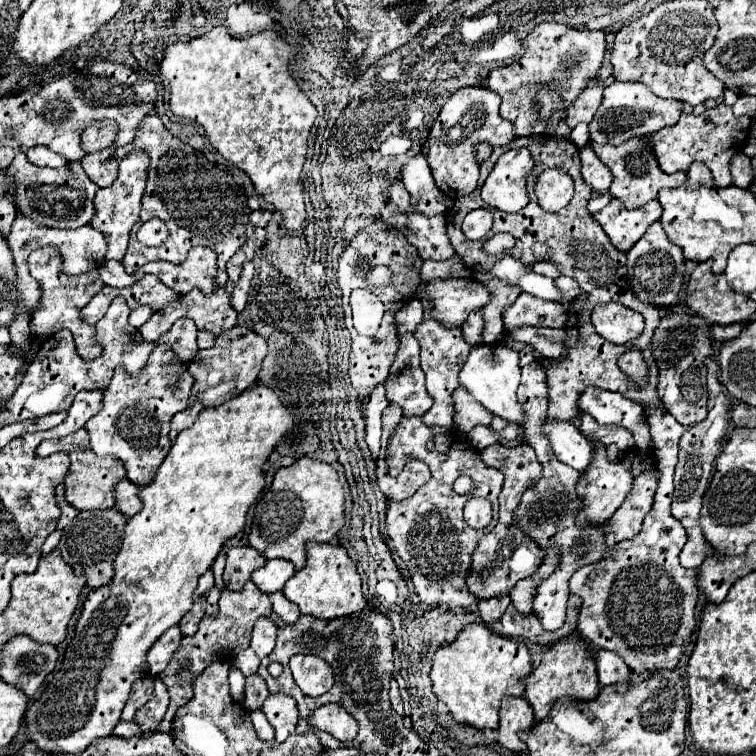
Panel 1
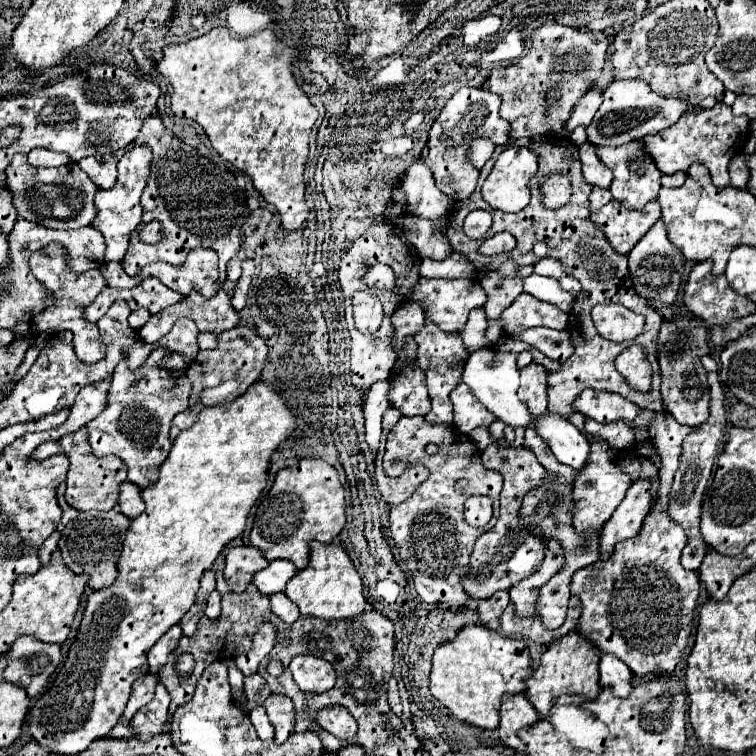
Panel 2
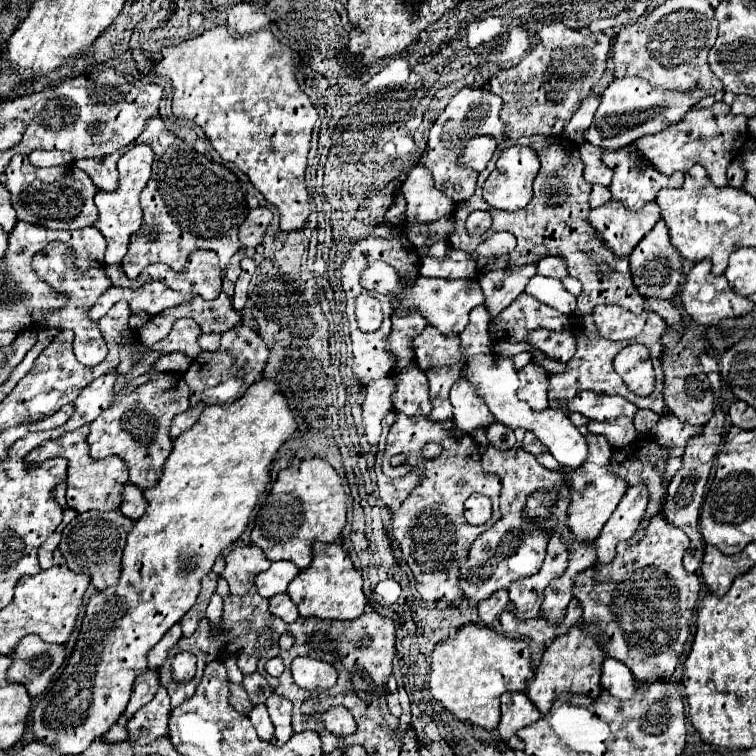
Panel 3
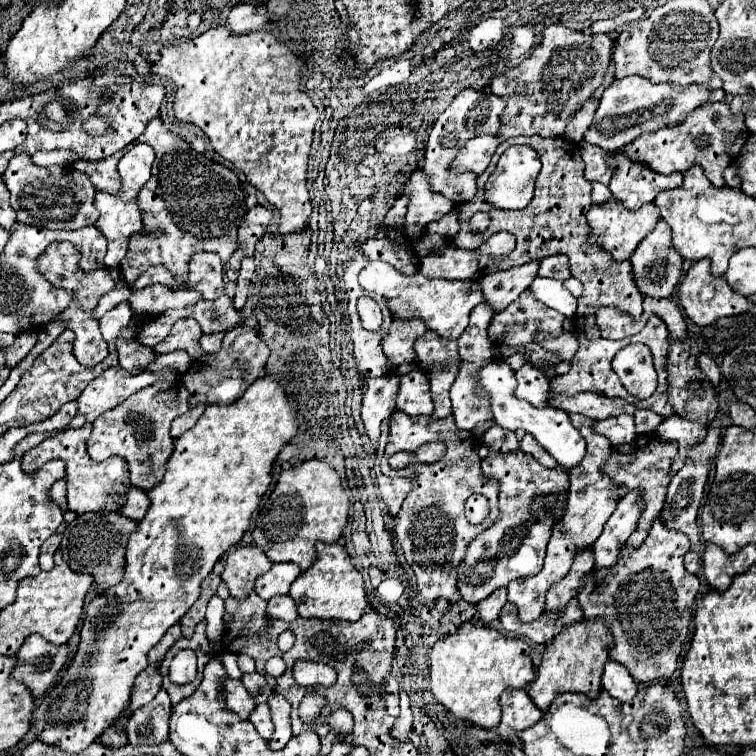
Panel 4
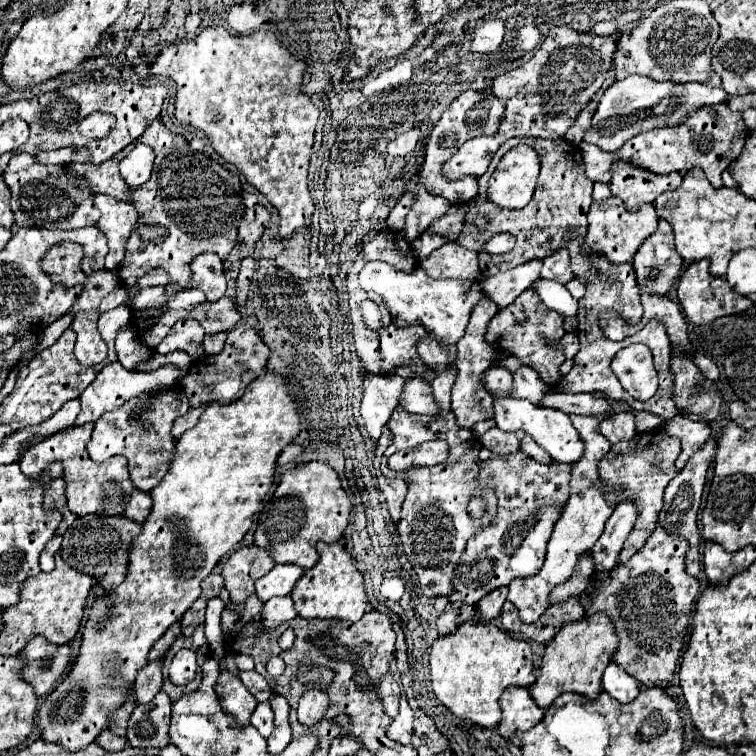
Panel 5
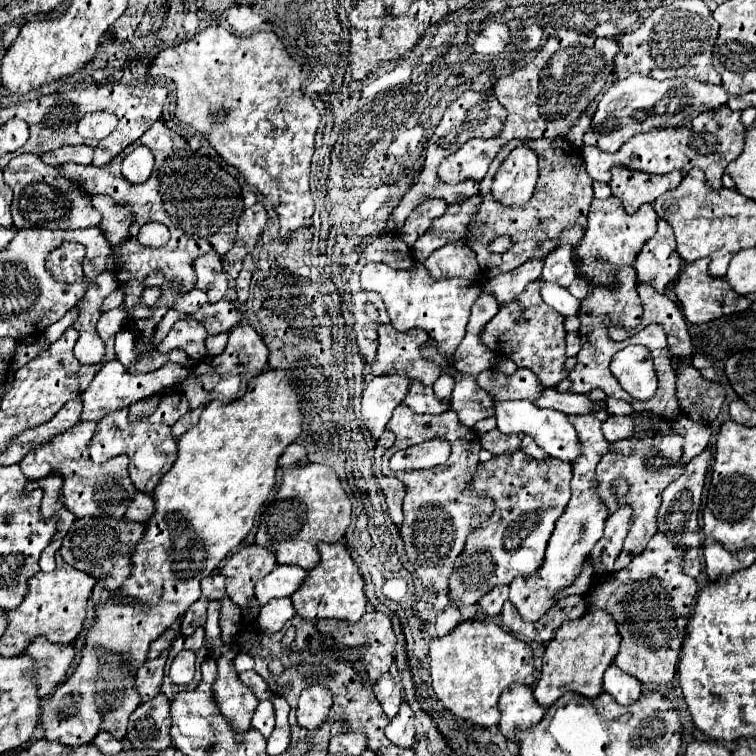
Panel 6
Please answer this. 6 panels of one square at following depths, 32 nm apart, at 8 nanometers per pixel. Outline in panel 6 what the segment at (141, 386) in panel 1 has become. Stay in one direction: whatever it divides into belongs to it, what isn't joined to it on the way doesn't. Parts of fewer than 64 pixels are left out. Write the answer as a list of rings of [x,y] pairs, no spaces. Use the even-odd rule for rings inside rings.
[[[122,328],[116,334],[116,356],[126,368],[140,358],[140,352],[136,350],[136,340],[128,328]],[[170,392],[170,394],[160,394],[160,404],[156,406],[156,412],[152,416],[144,416],[144,420],[138,422],[128,422],[128,408],[122,408],[120,412],[112,412],[104,416],[104,420],[98,422],[94,438],[88,446],[90,458],[94,462],[104,462],[102,458],[110,458],[110,454],[126,454],[130,458],[130,478],[134,486],[140,492],[152,494],[160,478],[172,468],[176,460],[176,440],[172,438],[170,430],[174,422],[188,412],[188,400],[182,392]]]

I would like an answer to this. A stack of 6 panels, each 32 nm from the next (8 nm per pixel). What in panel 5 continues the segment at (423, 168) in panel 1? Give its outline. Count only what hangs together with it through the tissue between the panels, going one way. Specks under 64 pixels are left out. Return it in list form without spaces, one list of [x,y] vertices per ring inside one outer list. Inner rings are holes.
[[[420,176],[412,178],[412,190],[414,190],[414,204],[406,216],[406,226],[404,226],[404,236],[406,240],[416,240],[430,224],[432,220],[438,220],[448,212],[450,204],[442,196],[432,196],[424,184],[420,182]]]

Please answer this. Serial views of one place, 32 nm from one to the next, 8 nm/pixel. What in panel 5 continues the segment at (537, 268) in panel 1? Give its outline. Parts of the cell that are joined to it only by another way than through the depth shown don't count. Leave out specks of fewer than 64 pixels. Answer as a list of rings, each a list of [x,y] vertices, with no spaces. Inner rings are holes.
[[[558,250],[556,254],[548,256],[542,260],[542,272],[540,276],[542,278],[548,278],[548,280],[558,280],[562,284],[566,284],[568,280],[574,278],[572,270],[570,270],[570,256],[566,250]]]

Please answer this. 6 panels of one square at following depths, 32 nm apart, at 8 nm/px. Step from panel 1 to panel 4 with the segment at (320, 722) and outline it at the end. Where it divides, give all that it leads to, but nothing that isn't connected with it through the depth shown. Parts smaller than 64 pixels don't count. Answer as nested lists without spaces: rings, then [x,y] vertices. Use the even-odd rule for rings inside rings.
[[[338,708],[338,710],[330,712],[330,714],[326,716],[326,724],[328,724],[334,732],[338,732],[340,736],[348,736],[348,734],[352,732],[352,728],[354,728],[352,714],[350,714],[346,708]]]

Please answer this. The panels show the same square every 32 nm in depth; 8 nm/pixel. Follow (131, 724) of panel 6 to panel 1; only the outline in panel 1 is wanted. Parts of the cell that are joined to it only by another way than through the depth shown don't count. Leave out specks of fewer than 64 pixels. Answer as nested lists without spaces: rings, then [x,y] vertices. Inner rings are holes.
[[[154,678],[154,694],[148,700],[148,704],[144,704],[142,708],[138,708],[136,712],[136,722],[140,724],[140,728],[144,730],[144,736],[148,736],[150,732],[154,732],[160,724],[160,720],[164,718],[164,712],[168,708],[168,692],[166,686],[160,678]]]

